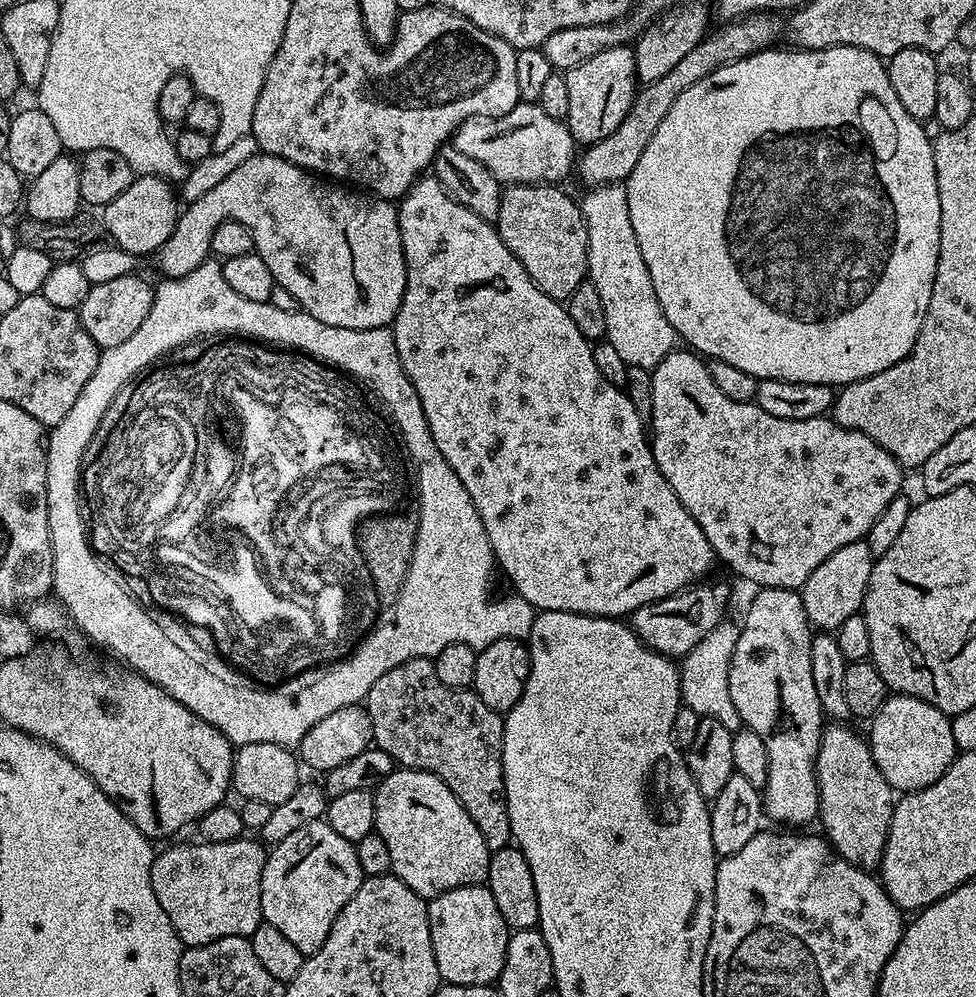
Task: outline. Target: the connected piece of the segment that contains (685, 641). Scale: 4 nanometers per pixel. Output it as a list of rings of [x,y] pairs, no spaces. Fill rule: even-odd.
[[[716,580],[713,584],[700,582],[695,586],[689,586],[682,592],[675,592],[672,596],[667,596],[664,600],[655,600],[652,604],[642,606],[630,614],[630,627],[642,643],[648,648],[653,648],[658,654],[669,658],[682,658],[714,626],[718,626],[720,621],[725,619],[728,608],[728,588],[722,581]]]

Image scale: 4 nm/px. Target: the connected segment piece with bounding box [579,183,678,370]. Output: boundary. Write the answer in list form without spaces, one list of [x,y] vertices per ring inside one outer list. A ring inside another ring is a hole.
[[[623,183],[618,184],[598,184],[587,189],[584,200],[579,201],[580,212],[584,216],[586,222],[586,230],[588,231],[588,275],[587,279],[594,282],[594,286],[598,286],[598,295],[602,298],[602,310],[606,310],[606,343],[614,346],[614,350],[618,350],[622,362],[626,362],[629,368],[634,366],[642,366],[646,369],[654,369],[658,366],[658,362],[662,362],[662,358],[666,358],[666,354],[677,351],[678,337],[674,326],[670,326],[670,322],[666,322],[666,314],[662,314],[662,306],[658,306],[658,294],[654,294],[654,282],[650,282],[650,270],[646,270],[646,262],[642,262],[642,250],[638,250],[638,238],[634,238],[634,226],[630,226],[630,206],[628,205],[628,190]]]

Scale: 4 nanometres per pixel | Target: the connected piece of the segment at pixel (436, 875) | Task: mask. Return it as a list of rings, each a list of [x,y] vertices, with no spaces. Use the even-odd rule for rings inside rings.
[[[415,768],[393,770],[381,784],[374,789],[376,797],[375,832],[385,840],[390,850],[392,863],[391,875],[396,876],[414,894],[431,898],[440,896],[462,886],[484,884],[488,879],[489,851],[482,834],[478,834],[478,826],[474,826],[474,818],[462,810],[462,802],[454,798],[450,786],[429,772],[417,772]]]

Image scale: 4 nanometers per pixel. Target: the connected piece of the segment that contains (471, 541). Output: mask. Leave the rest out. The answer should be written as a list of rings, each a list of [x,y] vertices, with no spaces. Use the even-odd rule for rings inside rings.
[[[209,258],[182,278],[163,279],[160,282],[162,284],[155,287],[154,302],[150,306],[150,314],[146,314],[145,321],[138,326],[138,330],[134,330],[134,334],[130,334],[130,338],[126,338],[126,342],[101,351],[98,366],[94,374],[90,374],[90,382],[82,386],[82,394],[78,394],[74,406],[70,406],[66,418],[62,418],[62,422],[58,422],[47,433],[46,506],[52,543],[52,592],[55,599],[66,609],[75,627],[77,624],[94,643],[101,644],[118,659],[125,660],[128,663],[125,665],[131,671],[137,672],[139,676],[145,676],[147,680],[166,690],[166,694],[182,702],[186,710],[210,722],[210,726],[217,728],[224,737],[232,741],[233,745],[274,742],[285,746],[299,746],[306,730],[310,730],[314,722],[322,722],[326,714],[334,714],[334,710],[342,710],[342,706],[360,704],[367,697],[370,686],[374,686],[374,682],[378,682],[378,678],[382,678],[386,670],[394,670],[394,666],[402,666],[402,662],[414,658],[435,658],[451,644],[465,644],[479,650],[502,638],[527,641],[538,612],[530,602],[515,594],[498,597],[496,604],[492,601],[494,557],[490,538],[486,538],[486,526],[482,526],[482,518],[478,518],[478,510],[474,510],[474,502],[470,494],[466,494],[466,486],[458,482],[458,474],[450,470],[450,462],[446,462],[446,458],[442,458],[442,450],[434,446],[434,434],[430,434],[426,414],[422,414],[422,402],[418,402],[418,390],[414,390],[398,358],[391,327],[350,330],[342,326],[326,326],[326,322],[318,322],[318,318],[303,310],[295,312],[278,310],[278,306],[274,306],[271,301],[253,302],[250,298],[241,297],[229,286],[226,278],[222,278],[220,265],[219,261]],[[216,329],[252,332],[259,336],[267,336],[268,339],[298,344],[300,347],[308,348],[306,351],[308,356],[319,355],[334,360],[337,364],[350,368],[357,375],[364,376],[369,383],[376,384],[376,388],[383,392],[380,401],[388,409],[391,420],[397,424],[401,438],[410,446],[409,454],[416,467],[420,521],[413,546],[412,561],[409,562],[400,593],[389,607],[393,608],[390,610],[388,608],[377,619],[372,631],[352,649],[349,655],[325,663],[323,666],[295,673],[279,686],[253,686],[224,679],[206,670],[206,666],[202,666],[199,660],[190,658],[190,654],[186,654],[182,646],[174,646],[174,642],[166,638],[160,621],[128,591],[118,579],[117,573],[110,570],[109,565],[93,552],[90,532],[86,527],[86,516],[82,511],[82,484],[76,480],[76,464],[79,463],[81,448],[88,443],[88,437],[92,435],[96,421],[100,418],[105,404],[112,399],[112,393],[120,387],[120,381],[127,380],[141,364],[151,360],[157,352],[169,348],[169,345],[178,344],[181,340],[196,336],[196,333],[216,331]]]

